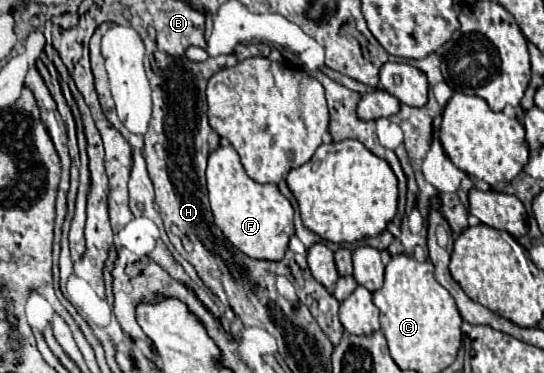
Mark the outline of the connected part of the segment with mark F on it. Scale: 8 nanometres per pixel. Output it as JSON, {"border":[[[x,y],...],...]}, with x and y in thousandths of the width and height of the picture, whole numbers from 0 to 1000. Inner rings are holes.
{"border":[[[406,389],[384,416],[381,512],[395,603],[436,668],[443,668],[450,684],[465,694],[491,694],[491,700],[520,694],[531,657],[531,635],[542,625],[539,555],[517,523],[509,496],[498,491],[480,496],[465,485],[450,464],[439,416],[425,389]]]}

